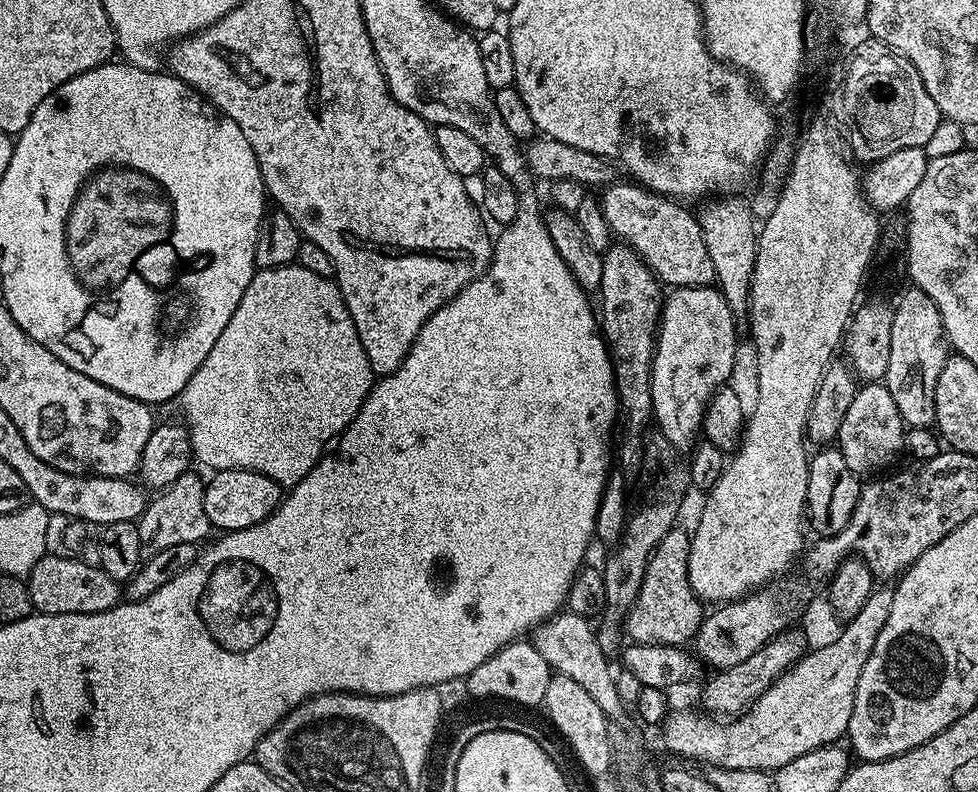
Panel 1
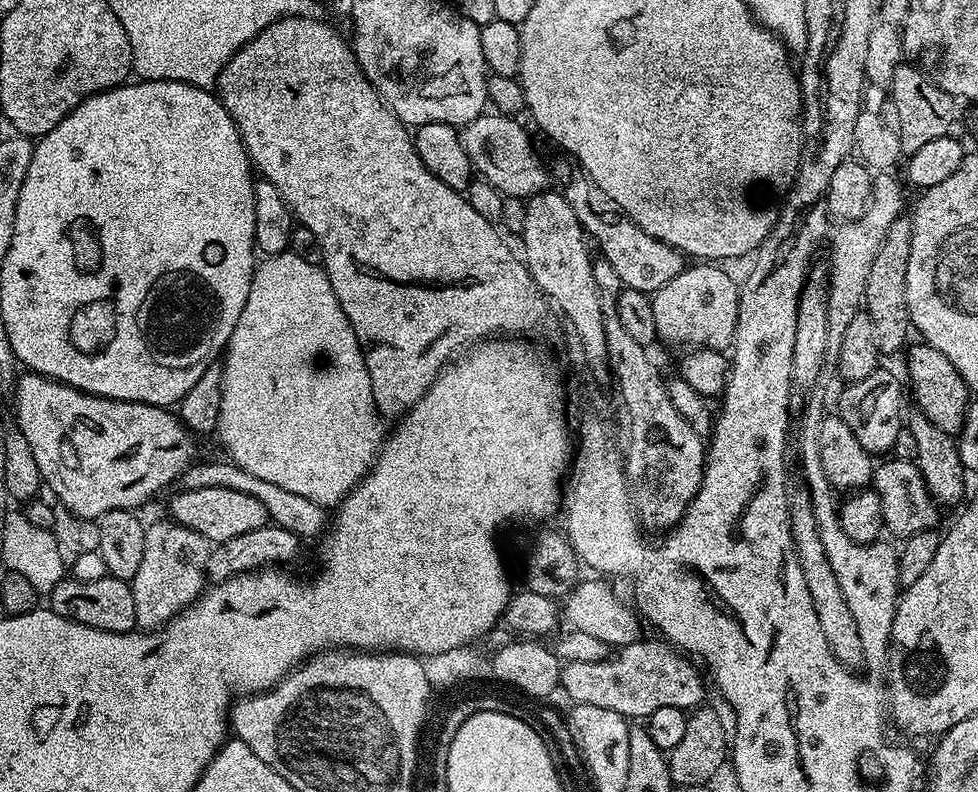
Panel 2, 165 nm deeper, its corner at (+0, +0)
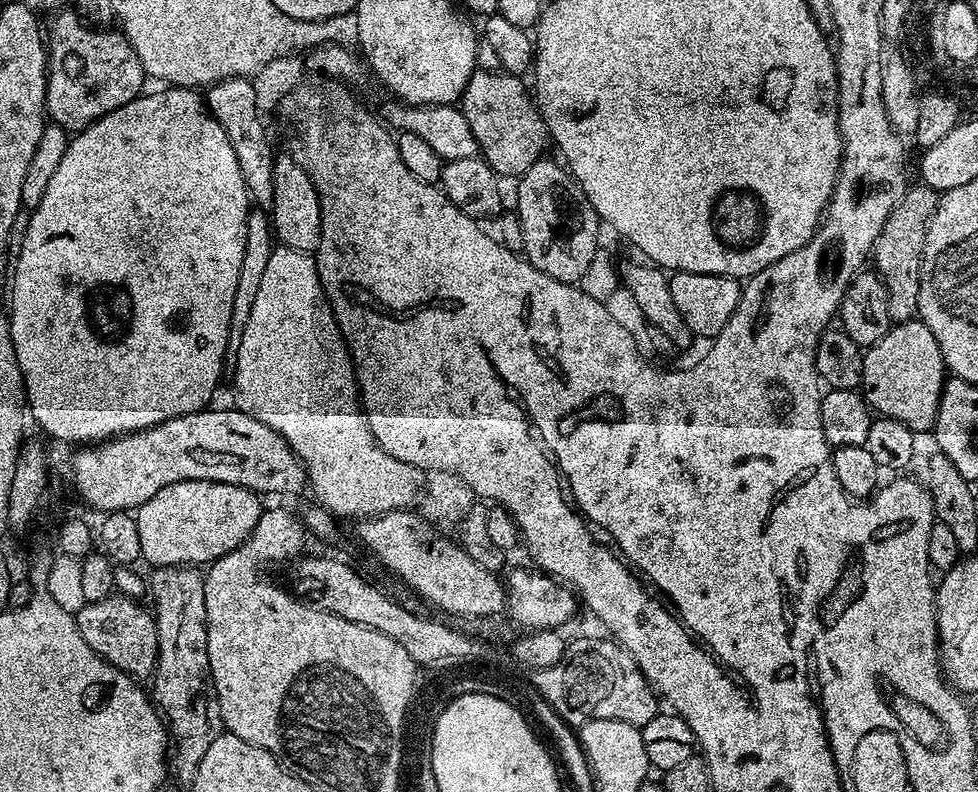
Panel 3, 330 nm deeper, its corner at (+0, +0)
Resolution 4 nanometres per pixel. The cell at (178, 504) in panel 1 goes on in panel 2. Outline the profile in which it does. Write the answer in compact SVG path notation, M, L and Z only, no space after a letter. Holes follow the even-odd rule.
M171 518L149 523L145 527L146 554L138 566L138 574L130 581L134 594L136 628L151 630L173 620L186 606L190 606L206 588L208 560L213 543L198 530L192 530Z

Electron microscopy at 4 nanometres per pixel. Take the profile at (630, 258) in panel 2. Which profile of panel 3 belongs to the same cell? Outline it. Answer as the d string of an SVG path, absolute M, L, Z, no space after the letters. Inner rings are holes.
M476 70L469 79L458 107L476 139L479 155L497 176L523 176L524 171L538 162L550 148L548 128L536 109L530 88L519 76L499 70L482 72Z

